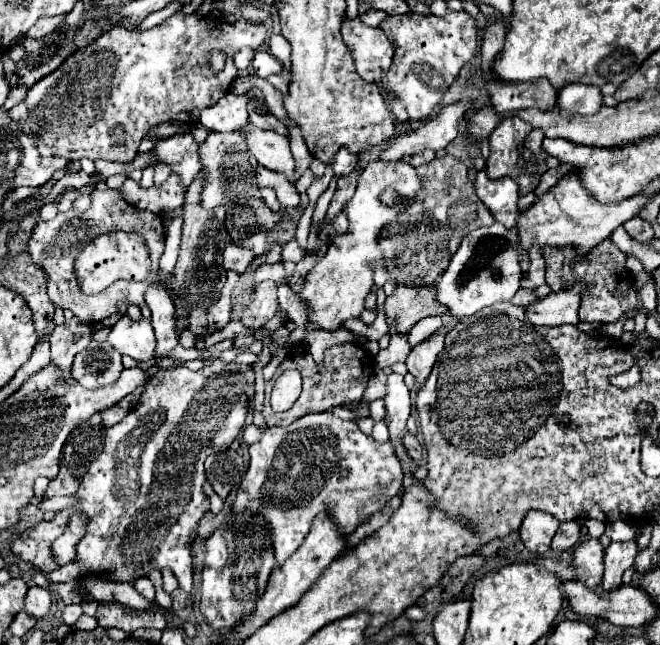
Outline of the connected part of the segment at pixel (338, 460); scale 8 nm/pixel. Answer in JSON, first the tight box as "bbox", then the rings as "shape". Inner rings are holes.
{"bbox":[232,413,404,565],"shape":[[[328,413],[300,417],[288,427],[270,427],[248,451],[250,467],[238,487],[232,511],[236,515],[244,511],[246,515],[264,515],[272,525],[276,565],[302,545],[320,511],[332,511],[338,531],[350,535],[402,487],[404,473],[394,445],[364,435],[356,421],[342,421],[338,427],[328,425]],[[332,437],[336,439],[336,457],[332,457]]]}

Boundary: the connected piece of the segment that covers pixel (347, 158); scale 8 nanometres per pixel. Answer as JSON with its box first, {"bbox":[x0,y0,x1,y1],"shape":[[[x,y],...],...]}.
{"bbox":[332,147,358,175],"shape":[[[340,147],[340,151],[334,155],[332,161],[334,161],[334,173],[336,175],[348,175],[358,165],[358,153],[352,153],[346,147]]]}

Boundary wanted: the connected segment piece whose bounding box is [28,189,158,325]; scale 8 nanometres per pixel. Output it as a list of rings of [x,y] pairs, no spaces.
[[[96,189],[96,191],[92,191],[90,197],[92,197],[92,205],[86,211],[68,209],[64,213],[58,213],[50,221],[38,223],[38,227],[34,229],[34,235],[30,239],[30,247],[28,247],[30,257],[34,257],[34,263],[38,263],[40,267],[46,267],[48,295],[50,295],[52,303],[62,309],[70,309],[80,321],[84,321],[88,325],[98,323],[102,319],[108,319],[112,313],[116,313],[118,303],[142,307],[144,293],[132,293],[132,281],[116,281],[98,295],[82,293],[80,283],[76,279],[76,271],[74,271],[74,261],[76,261],[78,253],[82,251],[82,247],[86,247],[86,243],[90,243],[94,237],[98,237],[102,233],[112,233],[112,231],[138,233],[144,229],[146,223],[158,219],[158,213],[142,211],[142,209],[126,203],[116,189],[106,189],[106,191]]]

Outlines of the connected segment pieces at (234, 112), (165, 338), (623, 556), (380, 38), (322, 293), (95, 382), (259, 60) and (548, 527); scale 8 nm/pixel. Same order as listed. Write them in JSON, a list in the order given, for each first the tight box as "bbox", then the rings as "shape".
[{"bbox":[200,92,249,131],"shape":[[[228,92],[214,107],[208,107],[202,111],[200,123],[210,131],[240,129],[248,121],[248,113],[246,113],[246,107],[242,107],[242,103],[248,102],[249,98],[245,94],[234,95]]]},{"bbox":[146,283,178,367],"shape":[[[154,283],[146,291],[146,305],[152,311],[152,327],[158,339],[158,357],[154,367],[160,367],[162,359],[166,359],[166,355],[178,345],[178,333],[174,327],[174,303],[164,287]]]},{"bbox":[602,541,636,593],"shape":[[[636,541],[632,543],[610,543],[604,555],[604,581],[602,589],[606,593],[622,585],[622,573],[632,567],[636,557]]]},{"bbox":[342,17,396,83],"shape":[[[358,17],[344,19],[342,37],[356,61],[356,71],[362,79],[380,83],[382,75],[392,65],[392,55],[396,51],[394,43],[390,43],[388,35],[382,29],[364,25]]]},{"bbox":[298,161,424,329],"shape":[[[372,161],[358,177],[356,193],[348,203],[348,209],[344,209],[350,223],[348,233],[334,237],[326,255],[306,275],[304,289],[298,293],[312,307],[310,321],[314,321],[318,329],[338,329],[344,319],[360,317],[364,311],[364,299],[374,285],[374,267],[386,263],[380,247],[380,231],[404,211],[402,205],[384,205],[378,201],[384,189],[394,189],[406,201],[414,201],[414,197],[424,191],[424,179],[404,161]]]},{"bbox":[72,341,122,389],"shape":[[[92,341],[74,357],[72,365],[74,379],[86,389],[114,383],[122,369],[120,353],[108,341]]]},{"bbox":[252,51,292,81],"shape":[[[258,51],[258,53],[254,55],[254,59],[252,59],[252,69],[254,69],[254,73],[256,73],[258,77],[262,77],[262,79],[268,79],[270,75],[282,75],[282,77],[286,77],[288,81],[292,81],[292,71],[288,71],[288,69],[284,67],[284,63],[280,63],[274,55],[270,55],[270,53],[266,53],[266,51]]]},{"bbox":[520,511,560,553],"shape":[[[528,511],[520,527],[520,539],[532,553],[546,553],[558,525],[560,521],[554,519],[550,513]]]}]

